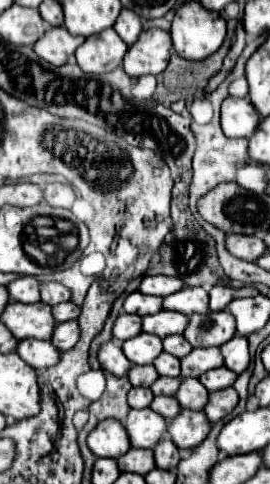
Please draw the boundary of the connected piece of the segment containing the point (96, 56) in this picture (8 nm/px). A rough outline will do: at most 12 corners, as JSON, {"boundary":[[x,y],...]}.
{"boundary":[[115,29],[87,37],[75,51],[85,73],[107,73],[121,65],[127,43]]}

